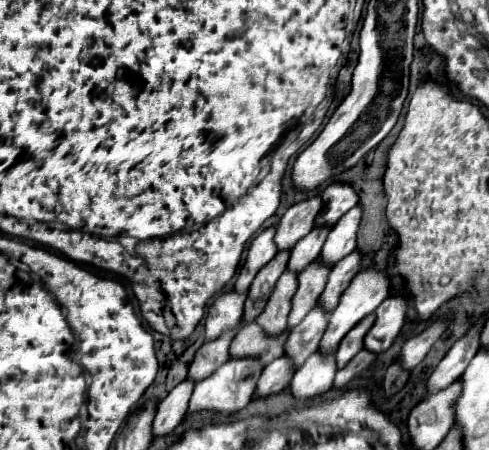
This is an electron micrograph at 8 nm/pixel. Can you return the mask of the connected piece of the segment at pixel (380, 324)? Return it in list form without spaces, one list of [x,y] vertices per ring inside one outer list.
[[[402,293],[390,295],[376,309],[376,323],[364,337],[364,347],[372,353],[386,351],[394,343],[402,325],[406,323],[406,309],[408,309],[406,295]]]

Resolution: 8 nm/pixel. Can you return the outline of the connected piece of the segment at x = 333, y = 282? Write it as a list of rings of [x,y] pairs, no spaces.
[[[352,251],[352,255],[346,255],[344,259],[340,259],[340,263],[336,263],[336,267],[332,267],[332,273],[328,277],[326,289],[320,295],[320,301],[324,301],[324,307],[328,307],[328,311],[332,311],[338,305],[338,295],[348,287],[350,279],[360,271],[360,251]]]

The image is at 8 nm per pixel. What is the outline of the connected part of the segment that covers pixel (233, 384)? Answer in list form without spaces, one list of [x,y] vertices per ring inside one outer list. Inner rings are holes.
[[[230,357],[230,361],[220,365],[208,379],[202,379],[196,383],[188,411],[208,409],[208,411],[230,413],[246,407],[254,397],[254,389],[262,371],[264,371],[264,365],[256,357]]]

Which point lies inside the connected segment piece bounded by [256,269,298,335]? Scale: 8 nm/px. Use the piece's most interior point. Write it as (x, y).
(273, 319)

